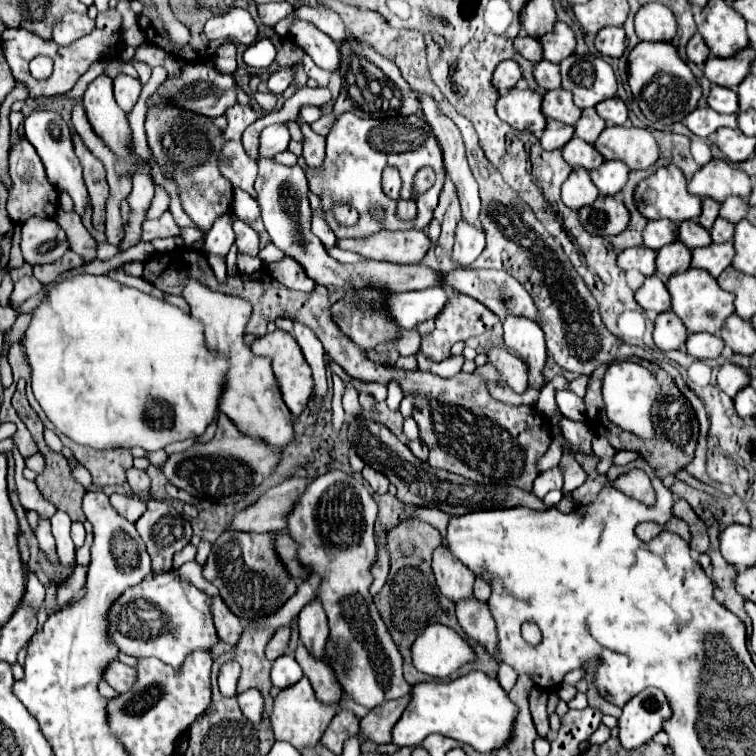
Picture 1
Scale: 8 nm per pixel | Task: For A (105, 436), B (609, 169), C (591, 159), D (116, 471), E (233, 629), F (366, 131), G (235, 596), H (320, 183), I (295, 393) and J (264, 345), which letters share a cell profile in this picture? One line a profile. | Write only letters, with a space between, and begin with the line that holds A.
A
B
C
D
E
F H
G
I J

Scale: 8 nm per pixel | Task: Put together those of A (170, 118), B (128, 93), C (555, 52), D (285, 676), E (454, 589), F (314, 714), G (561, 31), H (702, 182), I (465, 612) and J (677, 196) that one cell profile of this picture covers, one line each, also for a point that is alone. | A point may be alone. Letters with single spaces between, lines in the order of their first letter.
A
B
C G
D
E
F
H
I
J

